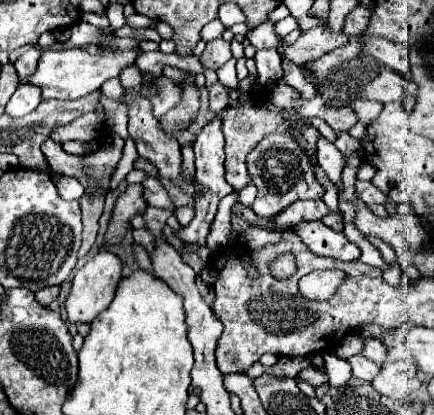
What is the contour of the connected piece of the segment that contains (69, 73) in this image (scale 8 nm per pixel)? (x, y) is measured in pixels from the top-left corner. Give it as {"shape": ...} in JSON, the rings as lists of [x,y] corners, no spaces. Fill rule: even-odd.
{"shape":[[[73,48],[73,50],[65,50],[65,52],[45,52],[45,54],[41,54],[37,74],[33,74],[33,78],[21,80],[21,82],[41,86],[43,100],[49,100],[49,98],[77,100],[77,98],[83,98],[83,96],[99,90],[105,80],[119,76],[123,68],[133,66],[139,54],[141,54],[139,48],[131,48],[131,50],[103,48],[101,54],[89,54],[85,48]]]}

